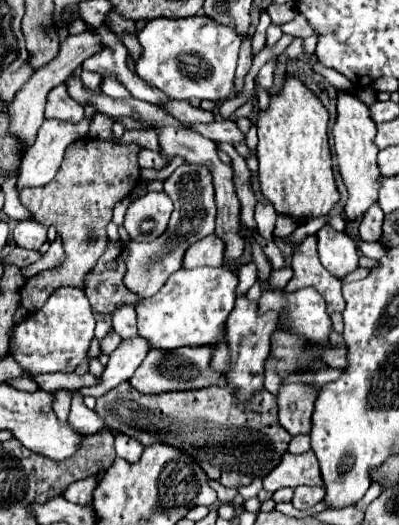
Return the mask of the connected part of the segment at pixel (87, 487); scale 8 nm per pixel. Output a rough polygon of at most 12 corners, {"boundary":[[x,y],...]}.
{"boundary":[[97,477],[81,479],[63,493],[71,503],[85,505],[93,499]]}

